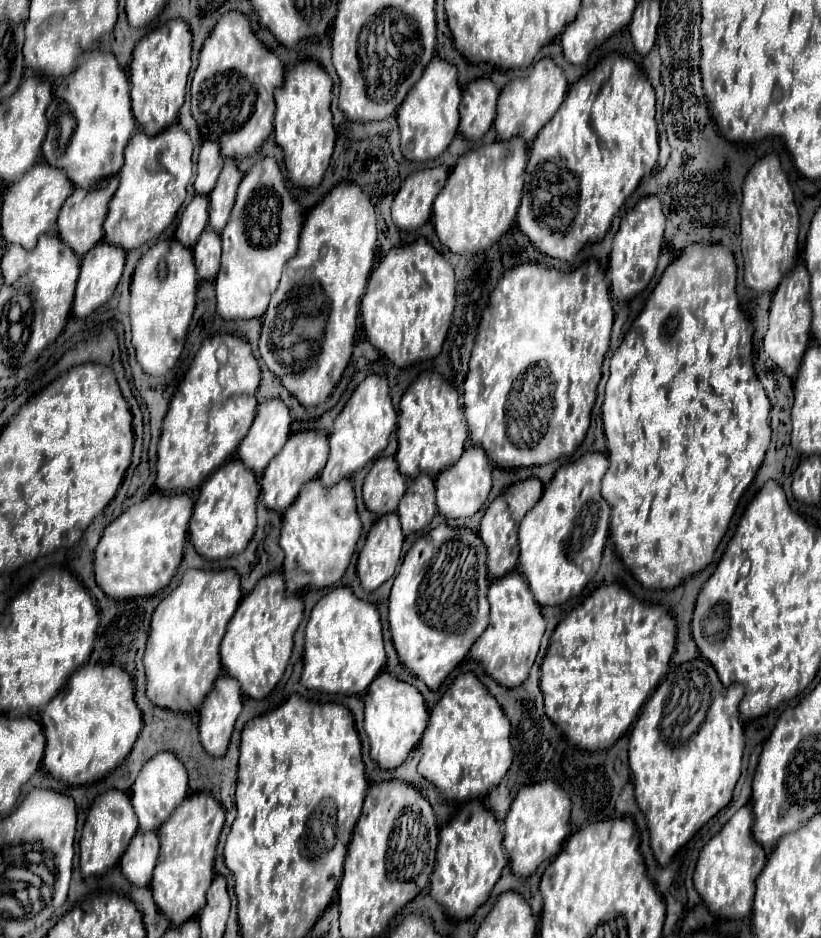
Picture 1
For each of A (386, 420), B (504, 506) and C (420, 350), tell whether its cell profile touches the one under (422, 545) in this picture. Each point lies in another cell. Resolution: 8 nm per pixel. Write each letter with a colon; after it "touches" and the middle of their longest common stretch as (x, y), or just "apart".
A: apart
B: touches (486, 555)
C: apart

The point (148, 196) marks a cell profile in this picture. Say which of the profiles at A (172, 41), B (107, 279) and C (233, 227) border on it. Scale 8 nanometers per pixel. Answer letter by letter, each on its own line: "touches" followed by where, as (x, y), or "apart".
A: touches (158, 132)
B: touches (114, 246)
C: apart

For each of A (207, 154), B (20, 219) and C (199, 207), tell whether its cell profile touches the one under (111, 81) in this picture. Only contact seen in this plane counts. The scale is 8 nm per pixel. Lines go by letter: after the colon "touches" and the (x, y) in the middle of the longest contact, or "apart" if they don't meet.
A: apart
B: touches (60, 169)
C: apart

